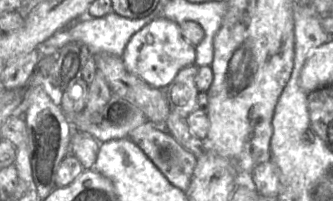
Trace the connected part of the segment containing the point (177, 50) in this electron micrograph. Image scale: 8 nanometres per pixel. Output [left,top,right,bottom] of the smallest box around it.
[122,16,196,89]

